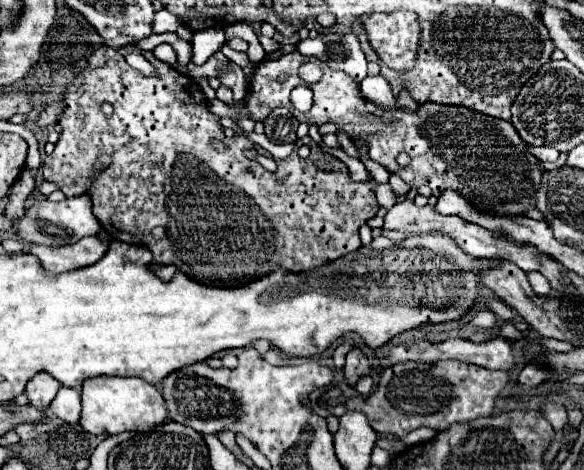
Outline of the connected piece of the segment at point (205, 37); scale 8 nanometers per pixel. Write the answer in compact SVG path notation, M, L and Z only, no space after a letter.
M203 29L201 33L193 35L193 51L191 51L191 63L203 65L215 51L221 49L225 43L225 35L219 29Z

